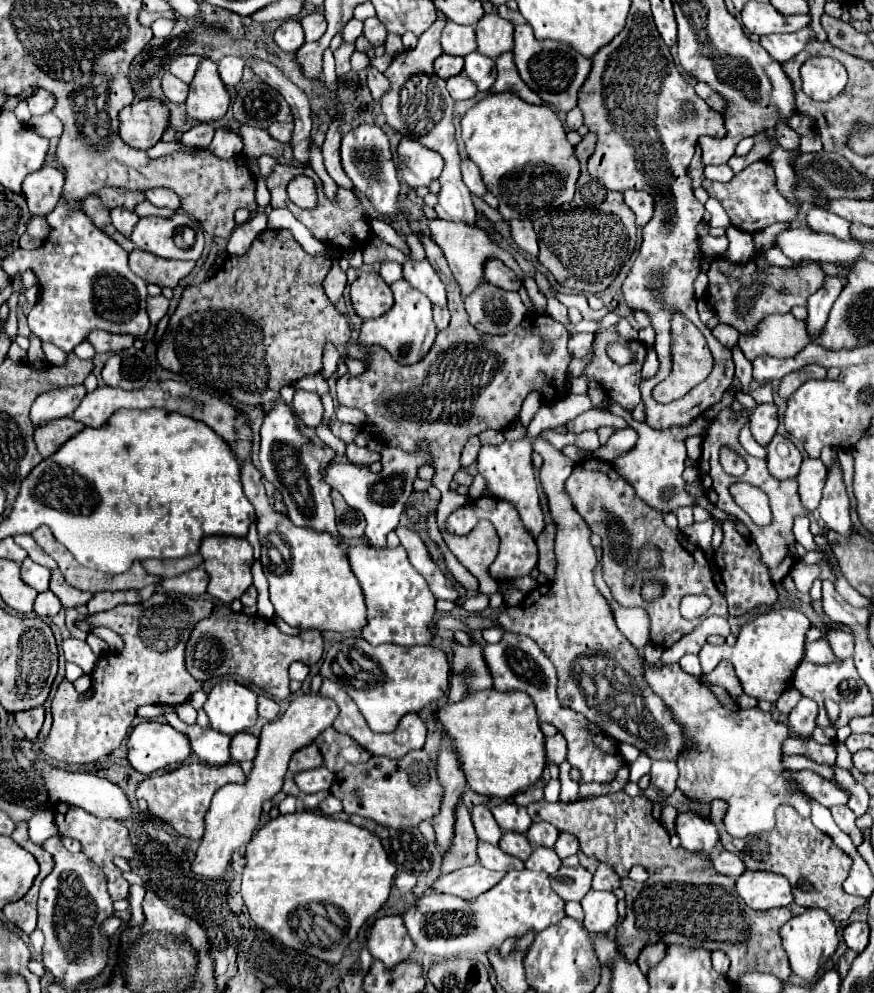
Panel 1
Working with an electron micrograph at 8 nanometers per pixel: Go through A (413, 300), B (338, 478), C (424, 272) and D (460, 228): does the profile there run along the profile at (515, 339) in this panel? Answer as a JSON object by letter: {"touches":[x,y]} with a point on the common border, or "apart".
{"A":{"touches":[400,363]},"B":{"touches":[402,449]},"C":{"touches":[439,277]},"D":{"touches":[446,260]}}

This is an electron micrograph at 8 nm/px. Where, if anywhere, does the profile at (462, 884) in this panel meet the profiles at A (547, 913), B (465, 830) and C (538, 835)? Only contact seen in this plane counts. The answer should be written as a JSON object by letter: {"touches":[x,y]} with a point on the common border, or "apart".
{"A":{"touches":[468,898]},"B":{"touches":[459,868]},"C":"apart"}

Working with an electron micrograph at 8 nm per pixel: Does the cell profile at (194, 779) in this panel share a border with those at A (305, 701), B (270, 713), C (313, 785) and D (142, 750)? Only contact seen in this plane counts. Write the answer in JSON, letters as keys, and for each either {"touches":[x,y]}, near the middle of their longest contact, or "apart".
{"A":{"touches":[211,800]},"B":"apart","C":"apart","D":{"touches":[157,772]}}

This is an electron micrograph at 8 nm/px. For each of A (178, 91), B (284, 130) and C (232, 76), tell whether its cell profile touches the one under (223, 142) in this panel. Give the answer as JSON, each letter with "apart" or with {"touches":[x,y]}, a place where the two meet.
{"A":"apart","B":"apart","C":"apart"}

